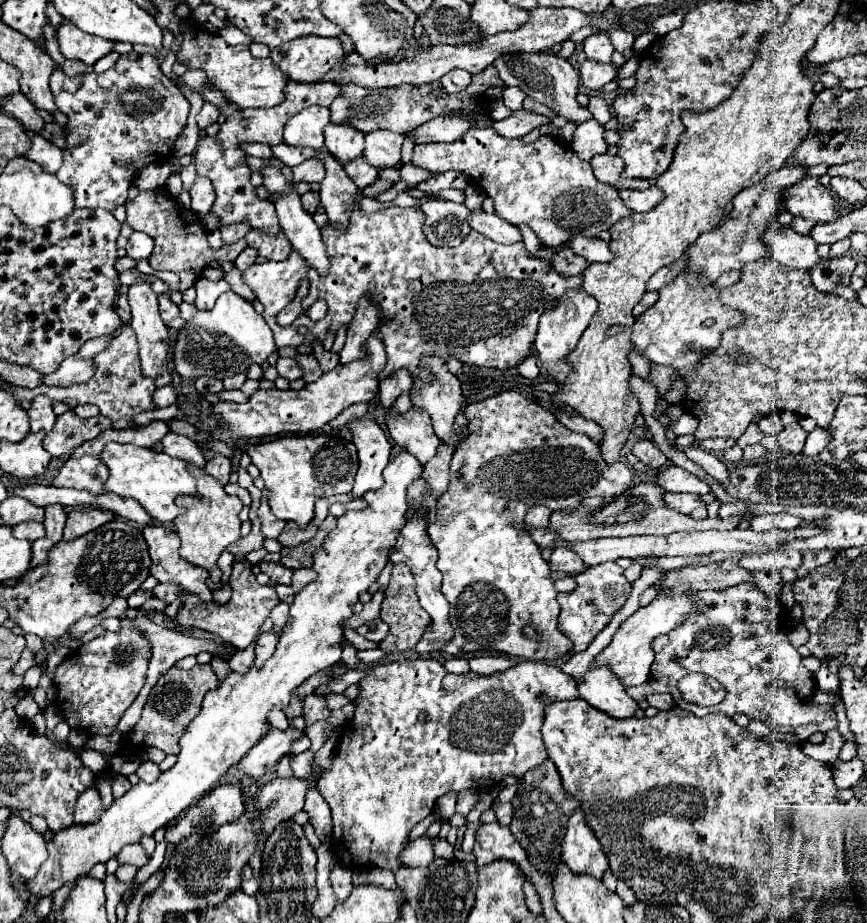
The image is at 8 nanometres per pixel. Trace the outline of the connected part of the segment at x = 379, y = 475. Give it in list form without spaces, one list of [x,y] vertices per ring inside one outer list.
[[[357,419],[349,423],[353,443],[359,453],[359,471],[351,495],[363,497],[367,491],[375,491],[383,485],[383,469],[389,463],[391,445],[383,429],[373,419]]]

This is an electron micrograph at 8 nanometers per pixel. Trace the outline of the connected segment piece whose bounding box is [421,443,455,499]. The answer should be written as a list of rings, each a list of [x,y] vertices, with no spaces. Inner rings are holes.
[[[441,445],[439,453],[435,459],[431,459],[431,463],[425,465],[423,469],[423,481],[429,483],[429,493],[439,499],[443,495],[443,491],[447,491],[447,483],[449,483],[449,463],[451,463],[451,455],[453,455],[453,447],[449,445]]]

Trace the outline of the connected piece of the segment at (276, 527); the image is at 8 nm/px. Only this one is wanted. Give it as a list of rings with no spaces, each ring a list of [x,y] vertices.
[[[263,491],[263,497],[261,497],[261,507],[259,507],[257,515],[259,515],[259,519],[261,519],[261,531],[263,531],[263,535],[269,537],[269,539],[277,539],[279,533],[283,531],[283,527],[285,527],[285,521],[277,519],[277,517],[271,513],[269,503],[267,503],[267,497],[265,497],[265,491]]]

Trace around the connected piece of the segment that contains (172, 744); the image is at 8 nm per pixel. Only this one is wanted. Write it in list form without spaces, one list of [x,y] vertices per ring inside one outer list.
[[[195,665],[191,671],[183,671],[179,667],[171,667],[163,673],[163,677],[157,679],[155,687],[151,689],[147,703],[143,707],[143,715],[137,721],[137,725],[129,731],[127,741],[129,745],[135,745],[135,749],[143,747],[157,747],[161,751],[177,753],[179,751],[179,739],[185,731],[185,727],[195,719],[195,715],[201,709],[201,701],[207,691],[211,691],[215,685],[219,685],[217,675],[213,673],[211,665]]]

